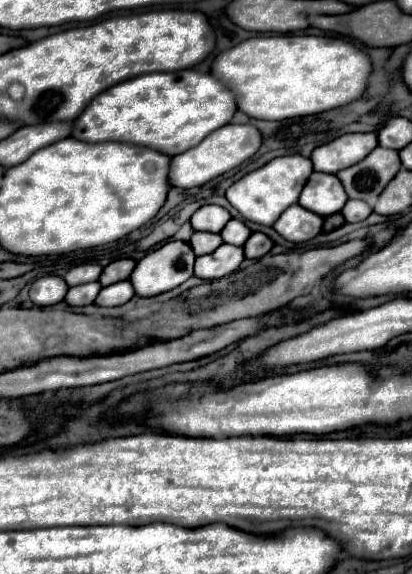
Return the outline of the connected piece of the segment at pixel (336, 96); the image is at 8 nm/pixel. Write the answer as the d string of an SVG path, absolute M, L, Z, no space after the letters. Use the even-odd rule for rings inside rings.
M315 35L251 37L231 49L221 51L211 63L211 75L217 75L217 79L235 95L237 109L253 119L265 119L265 121L315 115L347 105L361 97L369 73L371 73L371 61L349 41L341 37L315 37Z

